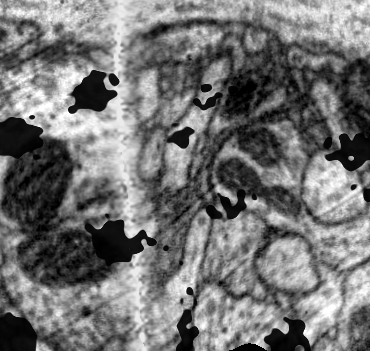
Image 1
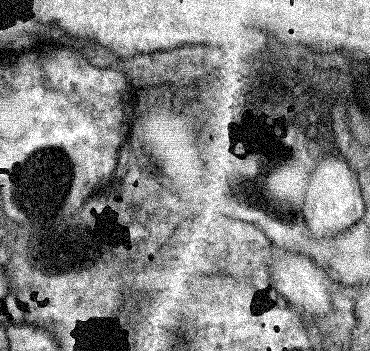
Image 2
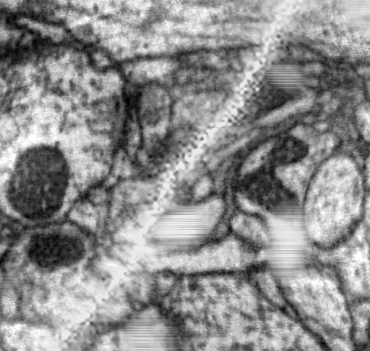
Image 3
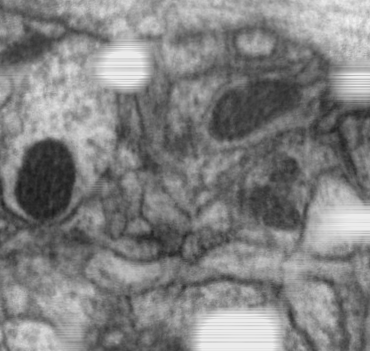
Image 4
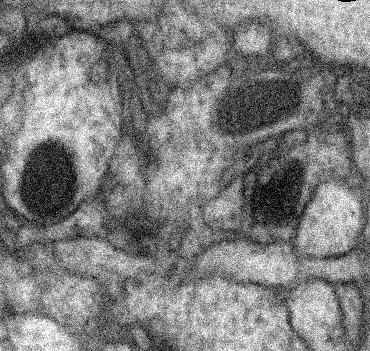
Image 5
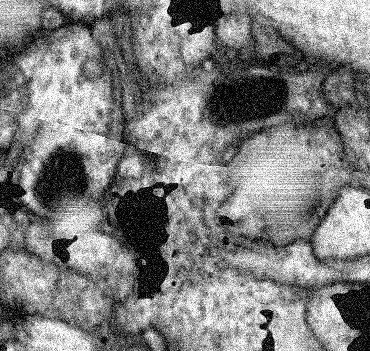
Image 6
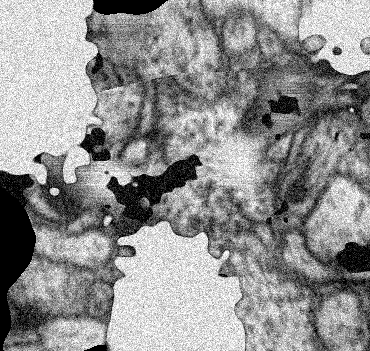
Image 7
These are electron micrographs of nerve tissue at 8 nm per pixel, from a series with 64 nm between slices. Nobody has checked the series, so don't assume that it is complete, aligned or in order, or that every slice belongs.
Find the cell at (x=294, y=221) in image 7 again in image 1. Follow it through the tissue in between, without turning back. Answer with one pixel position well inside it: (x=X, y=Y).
(x=236, y=239)

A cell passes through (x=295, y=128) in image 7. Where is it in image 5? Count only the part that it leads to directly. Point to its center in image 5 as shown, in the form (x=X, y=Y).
(x=237, y=170)

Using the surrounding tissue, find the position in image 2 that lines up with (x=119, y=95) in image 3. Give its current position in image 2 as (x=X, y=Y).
(x=121, y=88)

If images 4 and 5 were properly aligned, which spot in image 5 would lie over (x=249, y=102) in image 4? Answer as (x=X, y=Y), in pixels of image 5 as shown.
(x=251, y=101)

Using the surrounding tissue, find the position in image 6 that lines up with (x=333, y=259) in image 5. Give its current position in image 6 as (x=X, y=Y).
(x=355, y=259)

